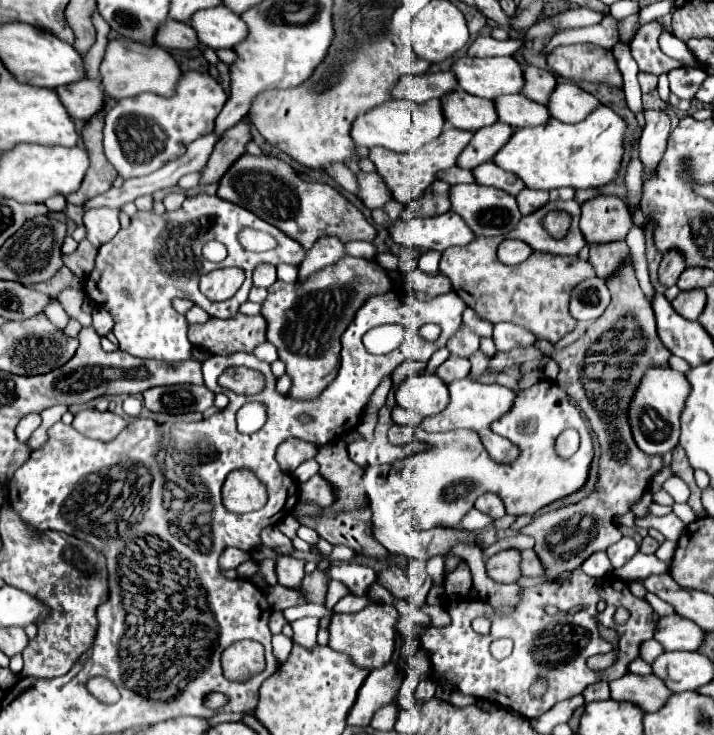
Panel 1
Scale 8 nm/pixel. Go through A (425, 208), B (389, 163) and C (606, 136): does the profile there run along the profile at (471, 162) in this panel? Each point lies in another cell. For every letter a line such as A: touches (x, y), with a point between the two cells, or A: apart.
A: apart
B: touches (464, 149)
C: touches (504, 145)

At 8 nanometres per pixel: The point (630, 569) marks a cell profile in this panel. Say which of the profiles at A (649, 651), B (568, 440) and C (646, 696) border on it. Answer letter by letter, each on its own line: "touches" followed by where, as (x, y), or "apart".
A: apart
B: apart
C: apart

